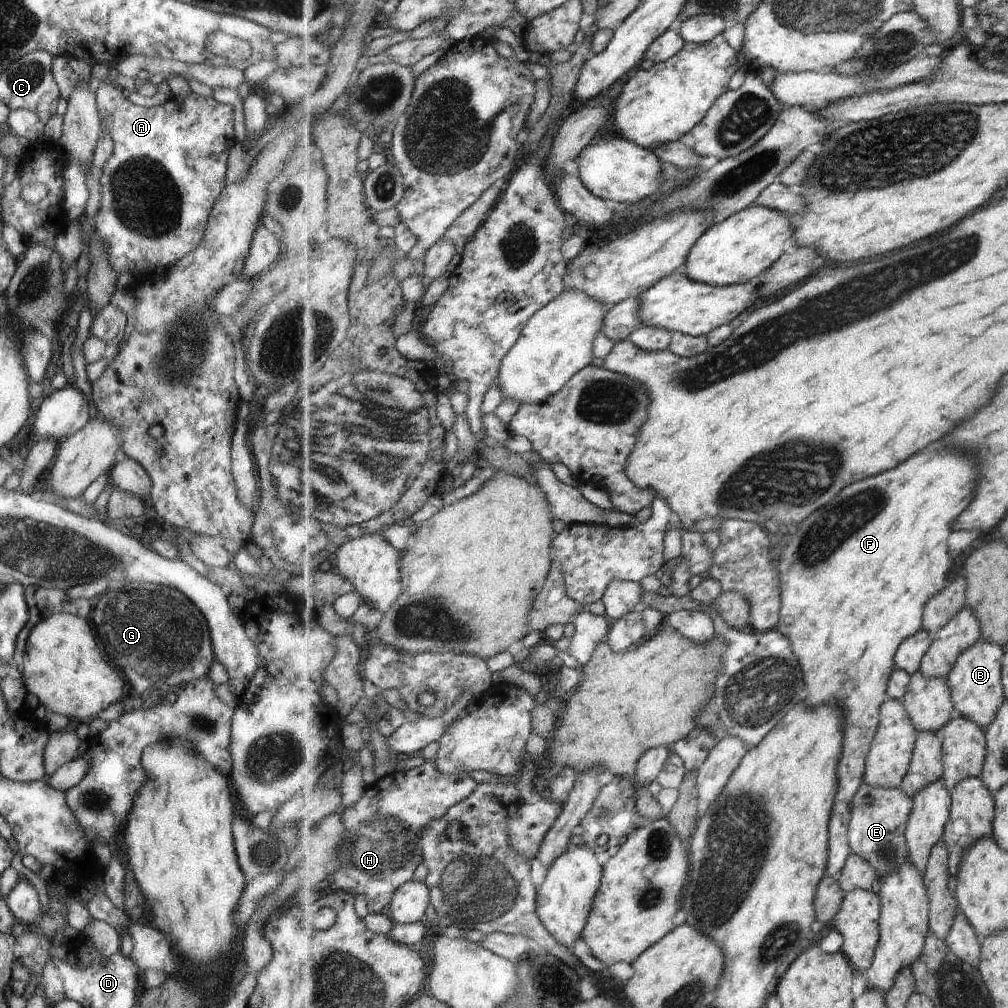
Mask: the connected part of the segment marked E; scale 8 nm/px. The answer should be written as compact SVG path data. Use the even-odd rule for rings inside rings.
M864 783L852 806L848 839L853 853L862 856L876 870L879 880L898 867L911 862L906 828L912 816L914 800L902 788L893 789Z

